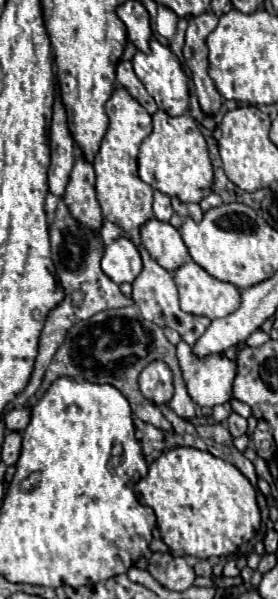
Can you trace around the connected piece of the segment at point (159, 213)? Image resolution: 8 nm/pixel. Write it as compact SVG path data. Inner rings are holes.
M156 191L154 193L154 217L158 221L170 221L172 213L174 211L172 211L172 205L170 205L170 197L160 193L160 191Z

